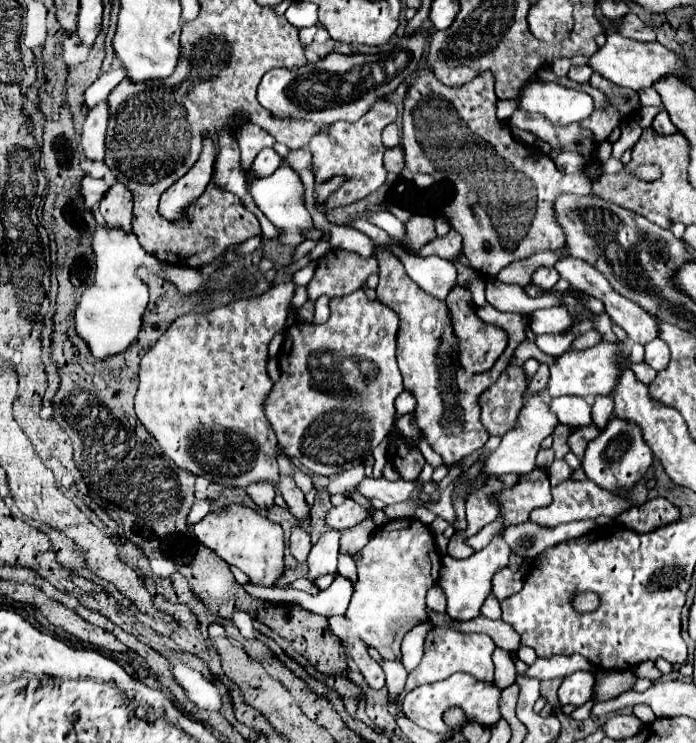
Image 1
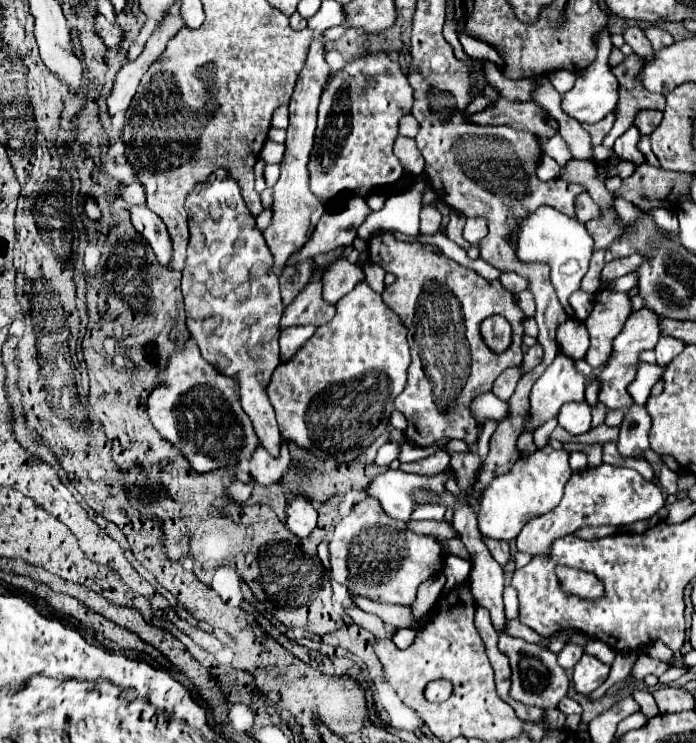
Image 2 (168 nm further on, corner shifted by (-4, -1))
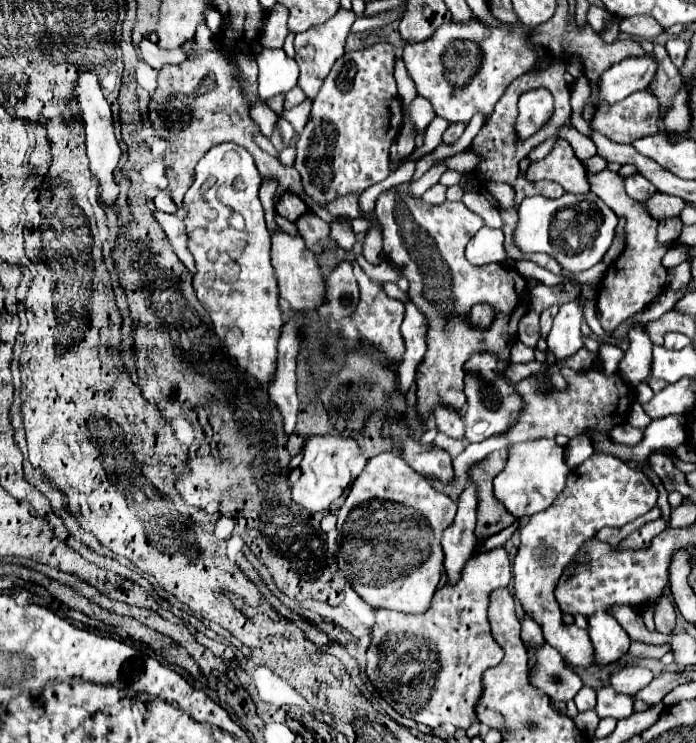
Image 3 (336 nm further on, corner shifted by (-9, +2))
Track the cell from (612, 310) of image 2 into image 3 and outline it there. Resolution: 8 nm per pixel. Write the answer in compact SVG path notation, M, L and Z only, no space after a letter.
M606 168L604 172L600 172L596 176L588 176L588 182L590 182L590 190L596 196L600 196L604 202L608 202L608 206L618 216L624 216L624 220L626 220L626 248L620 254L620 258L608 266L608 270L600 282L598 302L596 302L598 320L602 324L602 328L612 332L622 322L626 322L632 314L638 314L644 308L648 308L666 290L668 270L662 266L662 258L674 246L674 242L662 244L656 240L660 220L656 220L646 210L646 202L634 200L632 196L626 194L624 178L618 172L612 172Z

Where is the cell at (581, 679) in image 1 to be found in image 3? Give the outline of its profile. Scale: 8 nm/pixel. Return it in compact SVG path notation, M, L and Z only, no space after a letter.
M592 614L588 620L588 634L596 650L596 664L616 662L630 648L630 636L610 614Z

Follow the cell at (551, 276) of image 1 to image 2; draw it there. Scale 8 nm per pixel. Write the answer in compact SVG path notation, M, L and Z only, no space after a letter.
M541 207L531 217L521 221L521 233L517 235L517 256L520 261L548 260L551 263L551 285L557 293L559 303L571 319L577 319L575 311L569 305L569 297L575 289L579 289L579 283L583 275L587 273L589 259L593 255L593 239L587 233L585 225L581 225L575 217L567 217L551 207Z

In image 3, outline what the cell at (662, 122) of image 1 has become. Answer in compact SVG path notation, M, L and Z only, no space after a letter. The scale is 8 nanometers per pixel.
M640 90L612 106L596 106L590 126L612 142L630 144L656 134L658 114L658 100L648 90Z

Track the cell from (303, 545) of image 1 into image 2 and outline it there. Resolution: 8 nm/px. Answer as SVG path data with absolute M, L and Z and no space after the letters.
M299 493L297 499L293 499L287 515L289 515L287 525L299 539L309 537L311 531L315 529L315 525L317 525L317 511L311 505L311 501L307 501L305 493Z

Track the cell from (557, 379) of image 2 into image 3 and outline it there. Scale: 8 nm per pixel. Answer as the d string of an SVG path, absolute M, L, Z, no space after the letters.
M576 300L562 304L560 312L554 318L554 326L548 334L548 346L554 352L556 360L564 360L582 348L580 326L582 326L582 306Z

